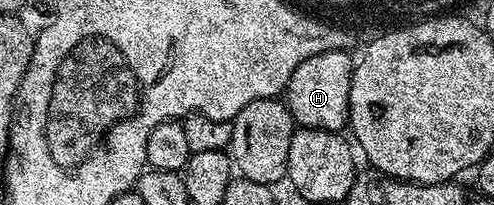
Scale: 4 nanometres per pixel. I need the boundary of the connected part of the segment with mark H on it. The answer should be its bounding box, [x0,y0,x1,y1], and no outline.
[284,51,355,133]

